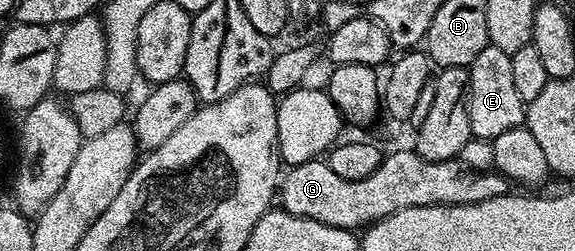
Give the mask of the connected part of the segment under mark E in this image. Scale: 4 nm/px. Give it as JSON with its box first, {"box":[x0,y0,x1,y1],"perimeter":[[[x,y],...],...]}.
{"box":[468,44,526,140],"perimeter":[[[489,44],[478,52],[478,56],[468,67],[470,88],[468,89],[468,115],[470,128],[474,138],[489,140],[502,136],[502,132],[510,132],[510,128],[518,128],[526,122],[526,103],[520,99],[514,89],[514,76],[510,68],[512,56],[502,52],[502,48]]]}

